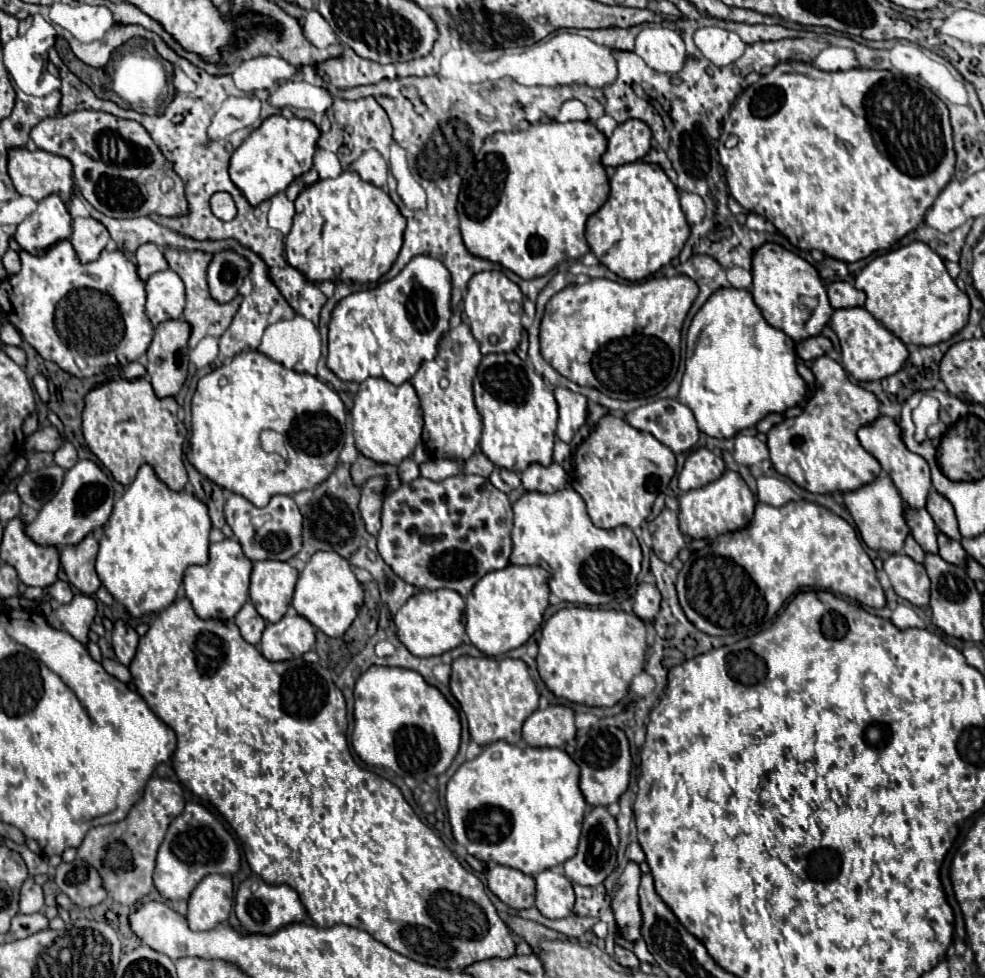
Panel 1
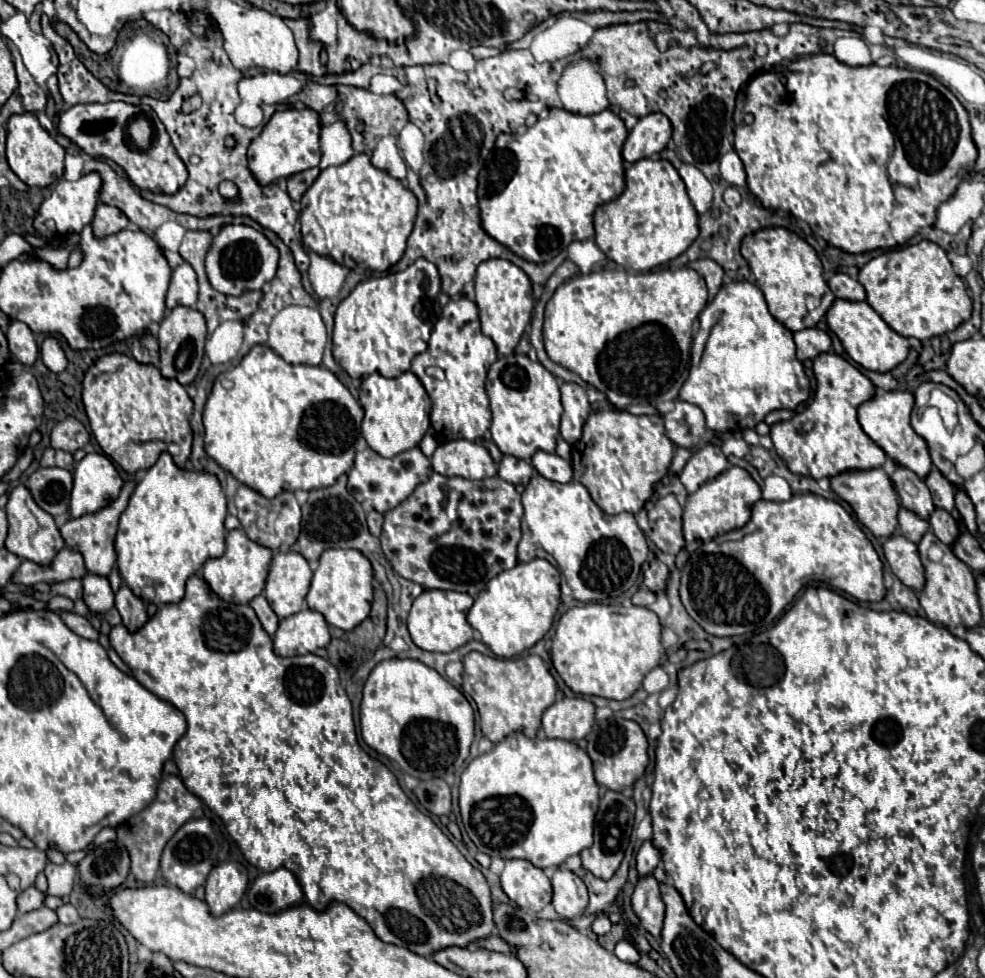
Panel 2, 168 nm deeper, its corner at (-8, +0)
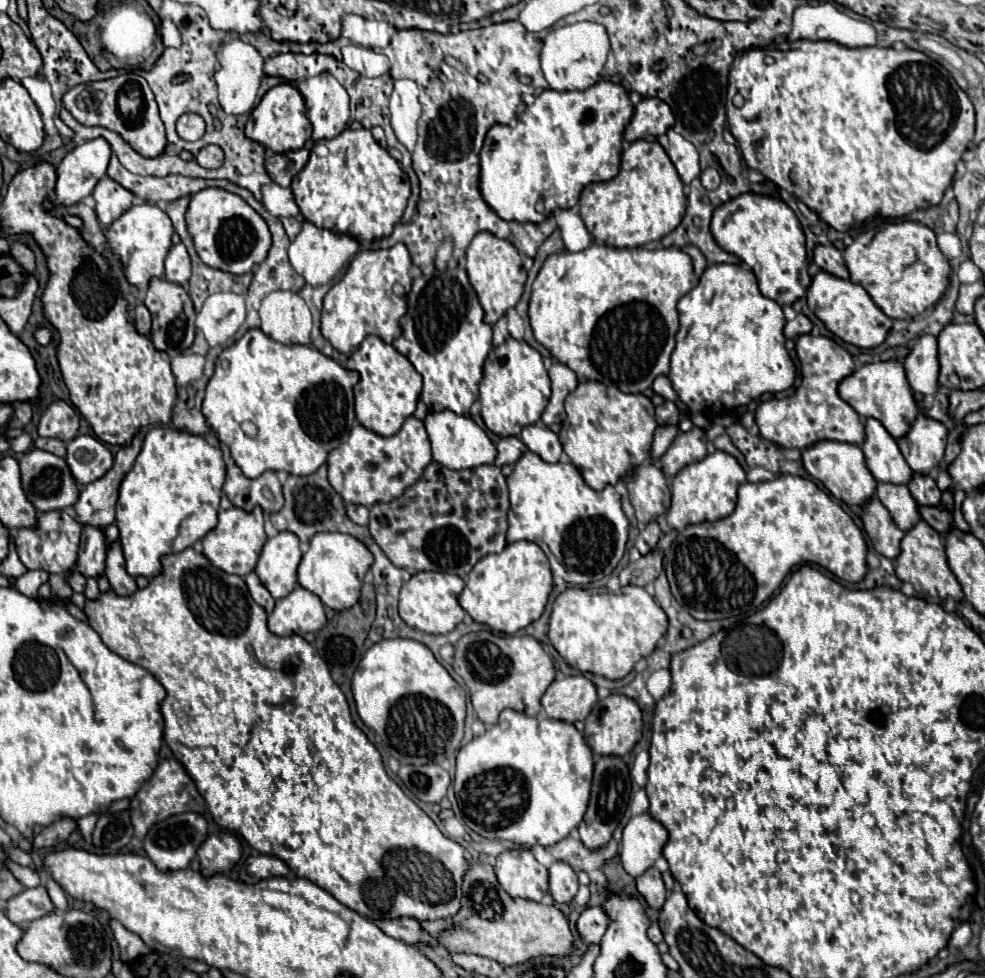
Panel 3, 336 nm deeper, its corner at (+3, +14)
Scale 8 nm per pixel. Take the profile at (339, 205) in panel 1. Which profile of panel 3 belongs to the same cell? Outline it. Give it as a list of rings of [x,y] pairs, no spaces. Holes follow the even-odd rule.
[[[345,128],[337,138],[323,140],[323,144],[327,146],[329,154],[317,156],[315,152],[311,152],[309,162],[293,178],[293,184],[291,184],[291,190],[293,190],[295,202],[301,210],[301,216],[317,228],[325,228],[325,230],[331,230],[337,234],[349,234],[349,236],[357,238],[361,244],[373,242],[379,238],[387,238],[393,232],[397,220],[403,216],[407,198],[411,194],[409,178],[401,170],[399,162],[393,160],[389,156],[389,152],[385,148],[381,148],[375,142],[375,138],[371,136],[371,132],[365,128],[355,128],[355,130]]]

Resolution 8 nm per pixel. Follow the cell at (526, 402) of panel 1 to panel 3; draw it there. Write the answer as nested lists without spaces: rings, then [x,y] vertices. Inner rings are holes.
[[[507,338],[501,346],[493,348],[483,364],[483,378],[479,382],[481,418],[485,426],[505,438],[519,436],[525,426],[537,424],[551,396],[551,382],[543,366],[541,354],[525,342]]]

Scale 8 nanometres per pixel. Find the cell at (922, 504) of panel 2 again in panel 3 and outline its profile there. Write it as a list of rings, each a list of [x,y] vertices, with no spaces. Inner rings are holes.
[[[873,418],[865,420],[865,442],[861,444],[865,452],[865,462],[879,482],[891,484],[909,484],[913,478],[913,470],[905,464],[905,458],[899,452],[897,442],[889,436],[889,432]]]

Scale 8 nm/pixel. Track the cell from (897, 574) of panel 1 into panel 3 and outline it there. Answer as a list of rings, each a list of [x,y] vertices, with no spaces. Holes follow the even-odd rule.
[[[871,498],[863,506],[863,510],[863,526],[867,536],[871,538],[873,548],[885,558],[895,560],[901,554],[901,540],[905,532],[899,530],[897,524],[893,524],[889,510],[877,498]]]

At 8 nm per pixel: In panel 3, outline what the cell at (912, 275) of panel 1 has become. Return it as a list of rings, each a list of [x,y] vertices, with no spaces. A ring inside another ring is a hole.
[[[889,222],[865,248],[845,248],[851,280],[861,284],[873,302],[893,320],[911,320],[931,308],[949,286],[949,262],[941,256],[935,232],[919,222]]]

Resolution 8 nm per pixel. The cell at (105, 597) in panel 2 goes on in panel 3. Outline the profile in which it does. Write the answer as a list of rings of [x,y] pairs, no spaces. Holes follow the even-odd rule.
[[[83,528],[75,570],[85,578],[99,578],[105,572],[105,534],[97,528]]]

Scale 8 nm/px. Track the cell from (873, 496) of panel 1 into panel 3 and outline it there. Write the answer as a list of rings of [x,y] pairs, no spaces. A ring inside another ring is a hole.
[[[817,442],[811,448],[803,450],[803,466],[805,470],[819,480],[835,498],[843,500],[849,506],[863,506],[867,504],[875,490],[877,490],[877,480],[869,472],[865,464],[865,454],[859,446],[855,444],[845,444],[845,442]]]

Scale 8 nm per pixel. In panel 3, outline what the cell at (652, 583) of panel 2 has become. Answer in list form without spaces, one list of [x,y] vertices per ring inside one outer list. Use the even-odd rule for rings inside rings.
[[[657,522],[647,524],[647,526],[639,532],[637,542],[635,542],[635,548],[639,550],[639,554],[645,556],[645,554],[649,554],[651,550],[655,550],[655,546],[657,546],[657,542],[659,542],[659,536],[661,536],[659,524],[657,524]]]

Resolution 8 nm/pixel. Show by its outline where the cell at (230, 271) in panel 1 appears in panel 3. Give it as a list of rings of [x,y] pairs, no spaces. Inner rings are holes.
[[[207,188],[191,196],[187,210],[187,228],[193,236],[199,258],[217,270],[229,274],[247,274],[265,260],[271,248],[271,232],[265,220],[237,194],[219,188]]]

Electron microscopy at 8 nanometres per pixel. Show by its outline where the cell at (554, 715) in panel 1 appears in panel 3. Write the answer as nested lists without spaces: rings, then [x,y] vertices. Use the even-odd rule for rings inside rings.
[[[567,676],[555,680],[541,698],[547,718],[563,722],[585,720],[595,702],[595,686],[585,676]]]

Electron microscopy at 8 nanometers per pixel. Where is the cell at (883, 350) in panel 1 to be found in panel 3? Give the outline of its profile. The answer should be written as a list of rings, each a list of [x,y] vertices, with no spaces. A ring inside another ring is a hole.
[[[817,272],[813,276],[813,282],[807,292],[807,304],[809,310],[827,326],[829,332],[833,332],[837,338],[857,348],[865,350],[877,348],[879,344],[885,342],[893,326],[893,320],[875,306],[865,288],[853,284],[851,280],[837,280],[837,276],[829,276],[827,272]]]

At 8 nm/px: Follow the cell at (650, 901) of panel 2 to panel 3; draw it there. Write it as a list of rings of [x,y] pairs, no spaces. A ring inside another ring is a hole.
[[[657,868],[645,870],[641,876],[635,878],[635,884],[637,884],[637,892],[645,898],[649,908],[659,910],[663,906],[667,892],[665,892],[665,884],[661,880],[661,872]]]

